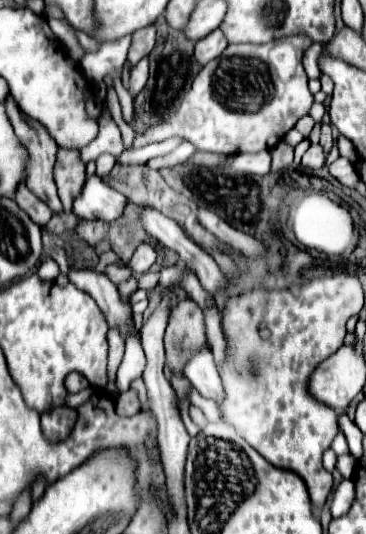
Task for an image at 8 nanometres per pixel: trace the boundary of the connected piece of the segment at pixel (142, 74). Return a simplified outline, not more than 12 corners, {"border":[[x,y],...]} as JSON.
{"border":[[148,56],[130,70],[130,94],[148,80]]}

